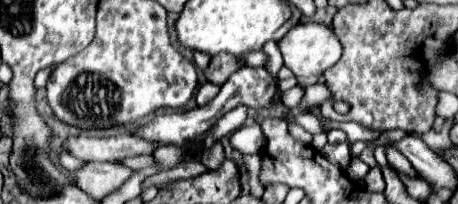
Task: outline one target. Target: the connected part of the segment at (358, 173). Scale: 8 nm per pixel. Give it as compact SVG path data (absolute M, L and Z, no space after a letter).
M353 158L346 170L347 175L356 180L362 180L365 175L368 173L370 170L369 166L367 166L364 162L362 162L358 158Z

